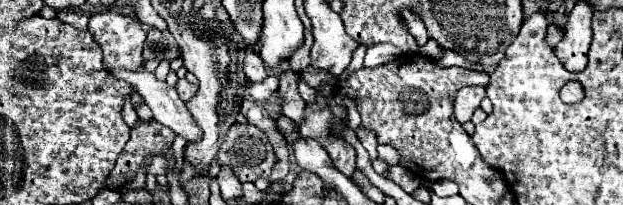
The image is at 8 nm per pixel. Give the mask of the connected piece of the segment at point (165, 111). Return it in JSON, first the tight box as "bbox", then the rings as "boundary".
{"bbox":[110,65,200,141],"boundary":[[[140,65],[136,71],[112,69],[110,73],[116,79],[128,81],[138,91],[138,95],[144,99],[144,103],[152,109],[154,119],[158,123],[170,125],[170,129],[176,135],[182,135],[188,141],[194,141],[200,137],[200,129],[194,123],[184,101],[178,97],[176,89],[172,85],[168,85],[166,81],[156,79],[156,75],[150,73],[144,65]]]}

